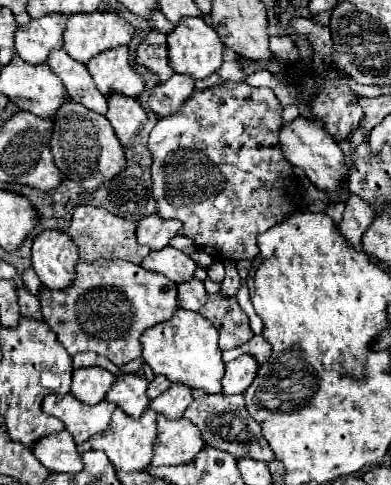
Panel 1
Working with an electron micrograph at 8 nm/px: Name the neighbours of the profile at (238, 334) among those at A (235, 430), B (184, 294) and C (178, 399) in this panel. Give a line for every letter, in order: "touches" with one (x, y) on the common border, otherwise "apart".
A: apart
B: touches (204, 303)
C: apart

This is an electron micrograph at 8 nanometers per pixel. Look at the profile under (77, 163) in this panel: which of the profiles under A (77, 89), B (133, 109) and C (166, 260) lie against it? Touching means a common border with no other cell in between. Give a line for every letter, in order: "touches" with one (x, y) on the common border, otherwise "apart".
A: touches (86, 107)
B: touches (115, 133)
C: apart

